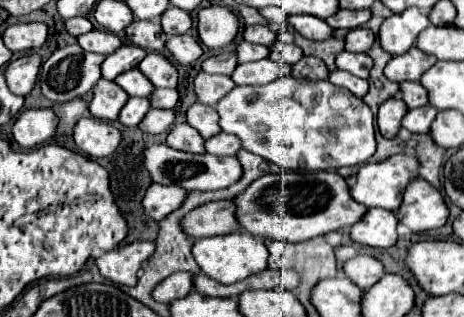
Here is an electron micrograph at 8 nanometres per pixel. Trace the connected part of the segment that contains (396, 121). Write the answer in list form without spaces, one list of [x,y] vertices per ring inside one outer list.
[[[391,98],[391,100],[383,102],[379,108],[379,114],[377,114],[379,132],[385,138],[395,138],[401,128],[401,118],[405,116],[405,112],[407,112],[407,106],[405,106],[405,102],[401,102],[401,98]]]

